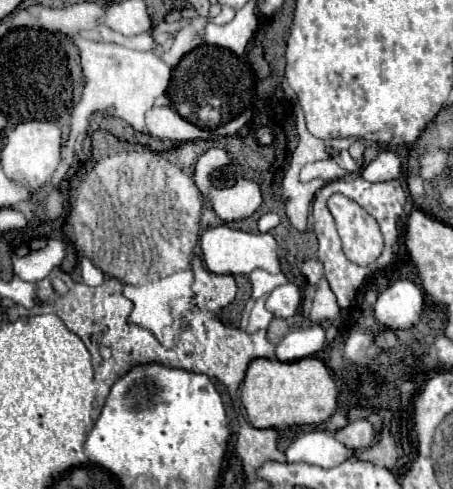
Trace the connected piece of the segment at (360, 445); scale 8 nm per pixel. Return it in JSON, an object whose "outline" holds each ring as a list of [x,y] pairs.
{"outline":[[[366,419],[348,423],[344,429],[336,431],[336,439],[342,441],[350,449],[366,449],[366,447],[370,447],[370,443],[374,441],[374,435],[376,435],[376,431],[374,431],[372,423],[366,421]]]}

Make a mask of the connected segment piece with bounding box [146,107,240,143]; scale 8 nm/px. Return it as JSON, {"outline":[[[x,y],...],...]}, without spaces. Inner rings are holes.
{"outline":[[[152,107],[146,113],[146,127],[148,133],[158,137],[158,139],[168,139],[168,141],[192,141],[192,139],[212,139],[220,135],[234,135],[240,129],[236,127],[234,119],[232,123],[224,124],[218,129],[198,129],[194,123],[186,121],[180,113],[176,113],[174,107]]]}

